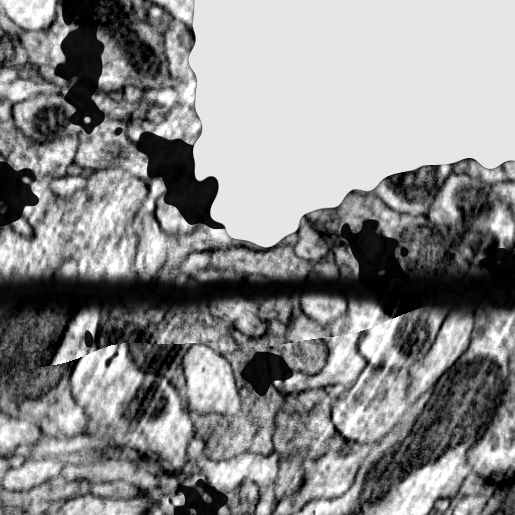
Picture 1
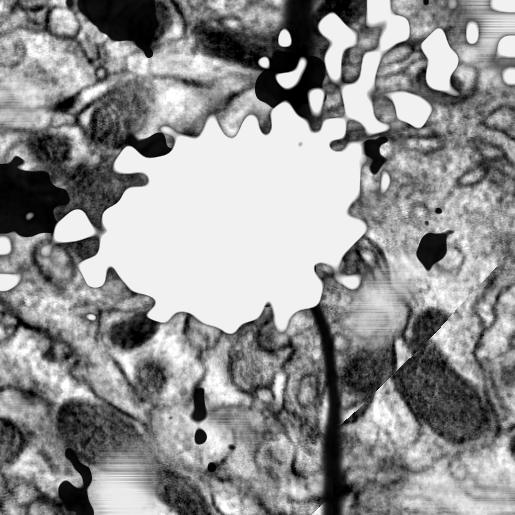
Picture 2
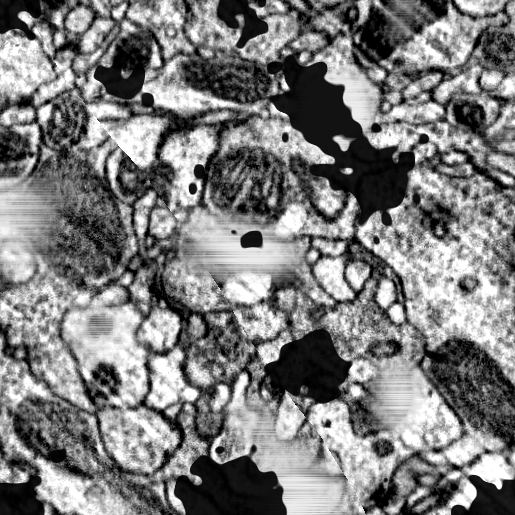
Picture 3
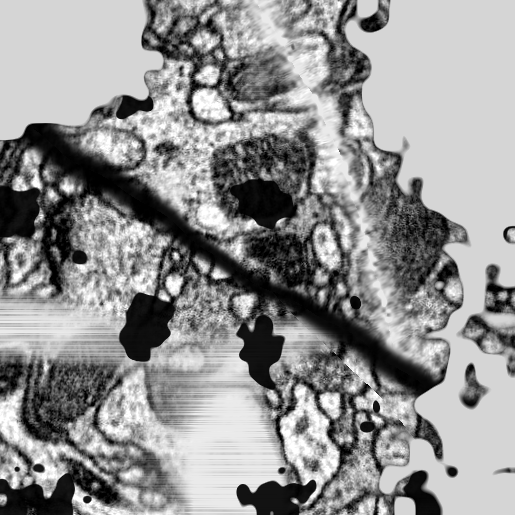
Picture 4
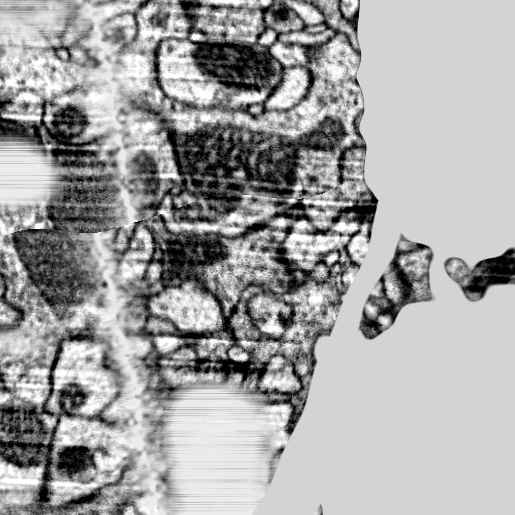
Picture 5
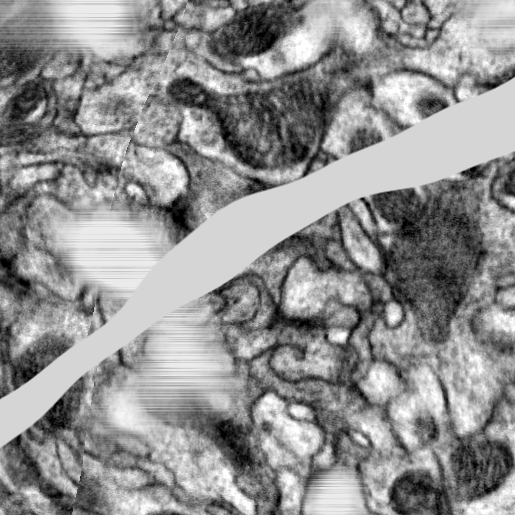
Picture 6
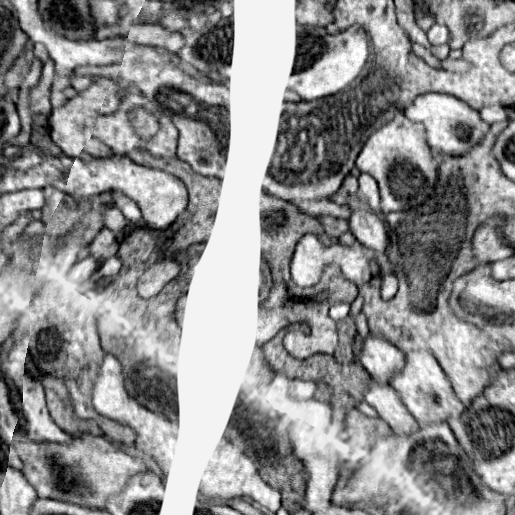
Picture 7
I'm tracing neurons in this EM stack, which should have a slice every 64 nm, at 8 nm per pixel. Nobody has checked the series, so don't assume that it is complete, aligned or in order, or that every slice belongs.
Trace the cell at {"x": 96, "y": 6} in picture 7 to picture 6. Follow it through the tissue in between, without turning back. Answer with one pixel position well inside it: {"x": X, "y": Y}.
{"x": 148, "y": 7}

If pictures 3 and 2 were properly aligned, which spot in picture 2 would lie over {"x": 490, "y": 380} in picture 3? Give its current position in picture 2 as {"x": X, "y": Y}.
{"x": 443, "y": 376}

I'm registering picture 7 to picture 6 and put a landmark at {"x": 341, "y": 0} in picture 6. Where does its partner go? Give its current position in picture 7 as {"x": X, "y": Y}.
{"x": 379, "y": 23}

